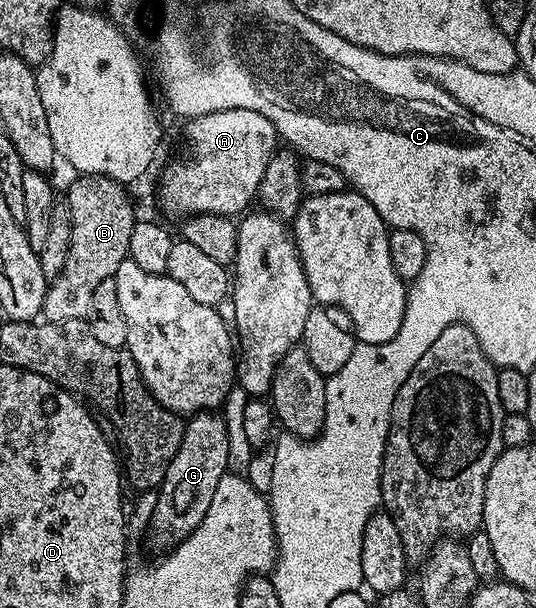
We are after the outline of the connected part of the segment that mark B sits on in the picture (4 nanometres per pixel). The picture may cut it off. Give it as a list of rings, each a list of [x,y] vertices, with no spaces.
[[[80,174],[75,179],[66,190],[72,223],[66,266],[62,266],[58,275],[51,277],[44,299],[42,316],[49,324],[87,317],[95,288],[101,282],[113,279],[118,266],[128,259],[130,233],[138,219],[128,197],[129,189],[120,181],[102,174]]]

